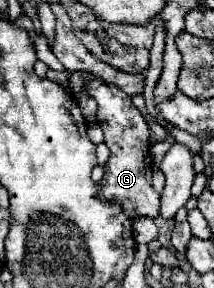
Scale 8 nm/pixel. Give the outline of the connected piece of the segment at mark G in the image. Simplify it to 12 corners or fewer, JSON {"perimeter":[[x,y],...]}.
{"perimeter":[[85,72],[111,150],[101,198],[159,216],[149,126],[131,96]]}

